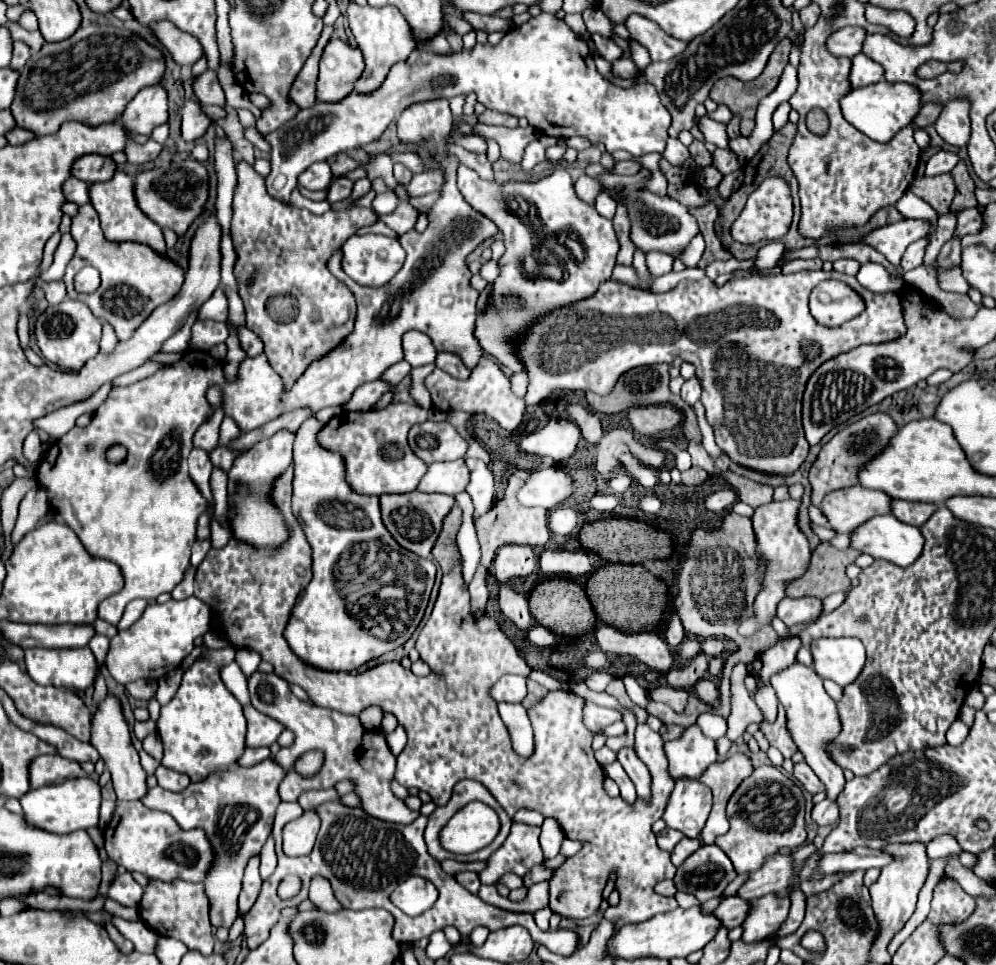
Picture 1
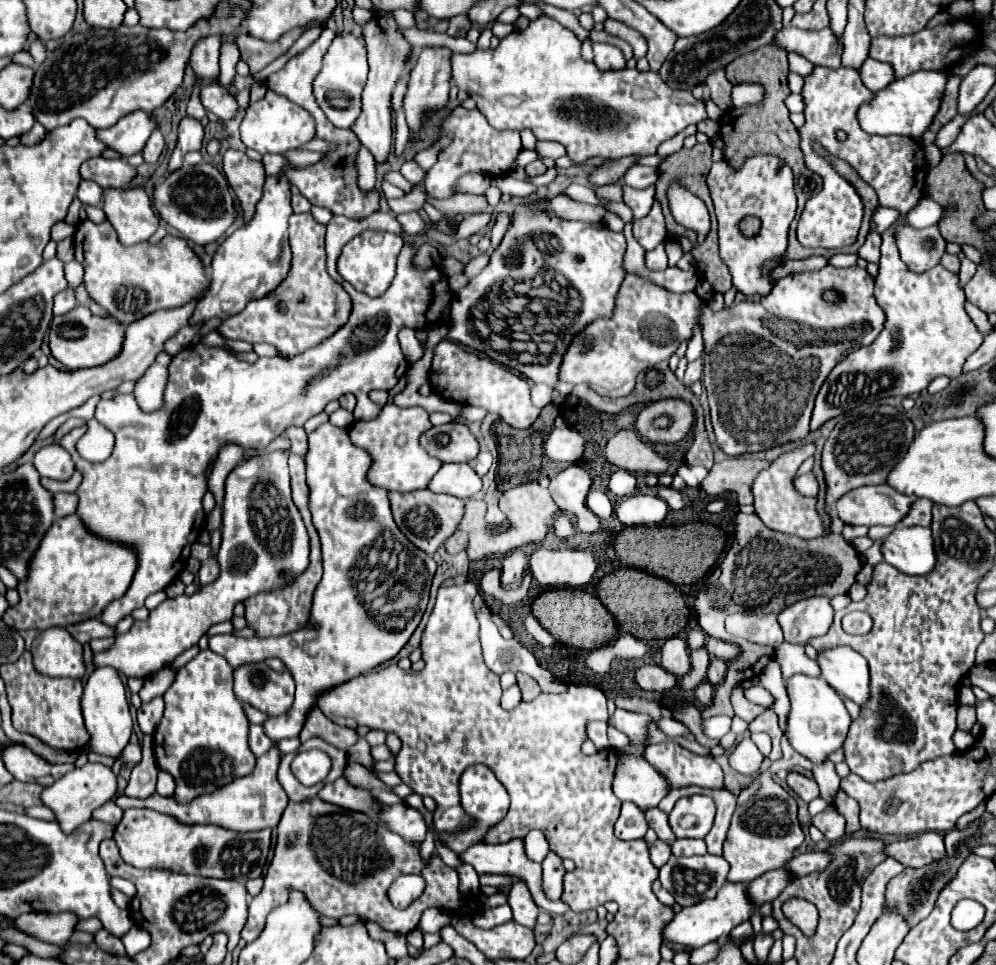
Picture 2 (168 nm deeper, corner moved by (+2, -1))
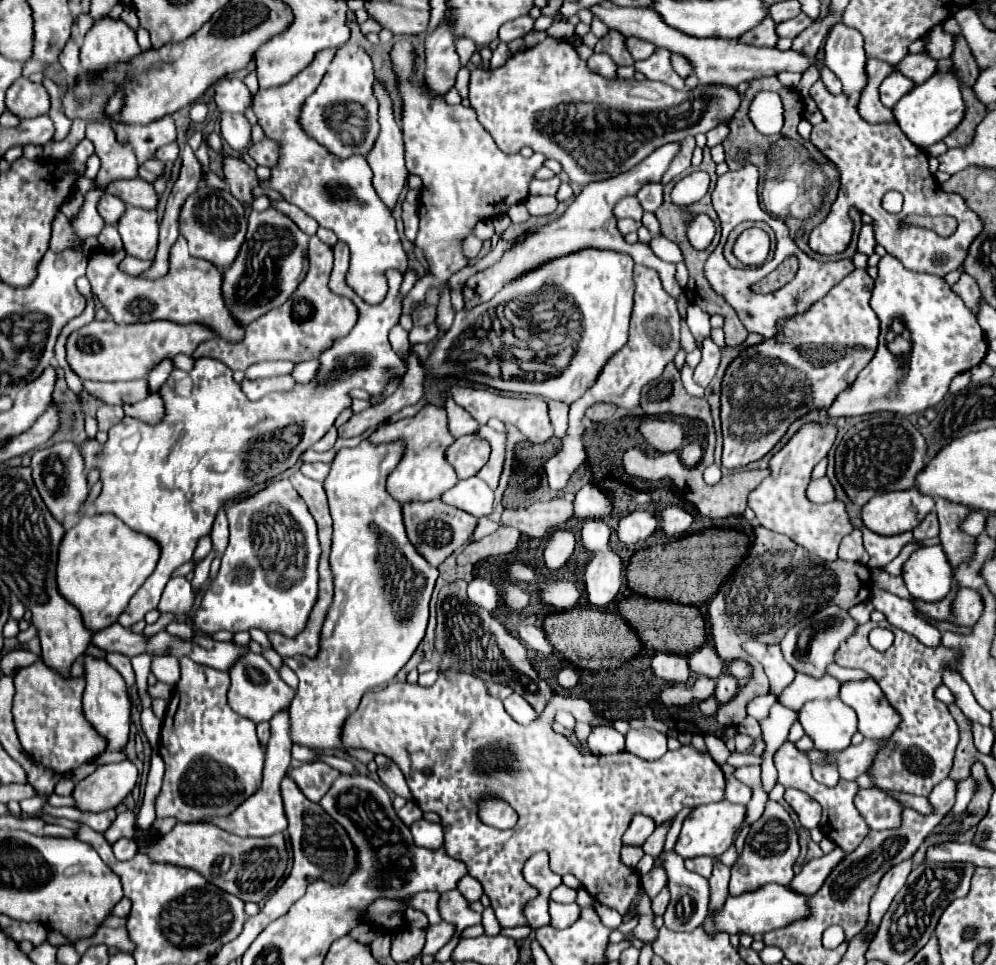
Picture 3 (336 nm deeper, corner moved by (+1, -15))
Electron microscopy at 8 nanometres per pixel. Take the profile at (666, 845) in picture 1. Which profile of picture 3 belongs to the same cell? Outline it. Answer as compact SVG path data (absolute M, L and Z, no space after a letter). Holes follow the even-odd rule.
M653 869L641 877L641 885L645 887L649 899L653 899L667 885L667 873L663 869Z

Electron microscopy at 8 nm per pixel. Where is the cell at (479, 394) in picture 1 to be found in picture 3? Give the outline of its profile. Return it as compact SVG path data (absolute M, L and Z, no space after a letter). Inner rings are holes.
M453 387L451 395L457 405L469 411L471 417L483 425L491 417L497 417L507 425L515 425L533 443L545 443L553 437L553 425L547 413L549 407L547 407L547 401L541 397L525 397L525 399L523 397L503 397L499 393L493 393L491 389L471 389L471 387Z

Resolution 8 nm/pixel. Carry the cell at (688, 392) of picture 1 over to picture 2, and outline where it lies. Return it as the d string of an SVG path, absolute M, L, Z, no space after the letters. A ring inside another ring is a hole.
M698 359L698 361L694 361L694 363L688 363L686 375L684 375L684 385L690 387L692 383L700 381L700 375L702 375L702 359Z

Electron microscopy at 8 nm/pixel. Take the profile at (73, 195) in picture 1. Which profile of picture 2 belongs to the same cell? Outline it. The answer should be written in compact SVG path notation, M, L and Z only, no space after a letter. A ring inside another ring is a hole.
M80 181L80 187L76 191L76 197L82 201L82 205L100 205L102 203L102 187L94 181Z

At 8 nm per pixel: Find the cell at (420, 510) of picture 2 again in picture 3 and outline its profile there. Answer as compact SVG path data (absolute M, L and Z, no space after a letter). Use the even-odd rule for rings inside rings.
M433 499L433 501L425 501L425 503L417 503L417 501L405 503L403 517L405 517L409 541L433 567L441 565L453 551L461 549L471 539L471 535L477 527L477 517L473 517L457 507L451 507L451 505L443 503L441 499Z

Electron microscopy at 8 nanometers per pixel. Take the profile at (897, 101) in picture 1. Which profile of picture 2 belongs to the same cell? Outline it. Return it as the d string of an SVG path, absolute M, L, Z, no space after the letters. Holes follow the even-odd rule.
M918 71L904 79L892 81L888 87L876 93L874 99L870 99L868 103L862 103L856 115L860 127L872 135L906 135L912 139L922 137L922 133L930 127L932 117L940 107L946 81L948 81L946 71L942 73Z

